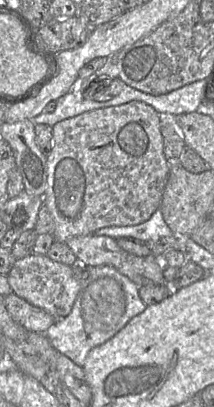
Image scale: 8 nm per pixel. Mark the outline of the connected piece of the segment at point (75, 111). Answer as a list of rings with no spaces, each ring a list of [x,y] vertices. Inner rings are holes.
[[[77,85],[68,93],[61,96],[57,100],[56,108],[53,112],[50,113],[41,113],[33,118],[30,121],[33,124],[46,124],[50,127],[55,125],[57,122],[62,121],[67,118],[72,118],[84,112],[100,108],[100,102],[94,100],[88,100],[85,98],[76,98],[78,89]],[[90,101],[93,101],[91,104]]]

